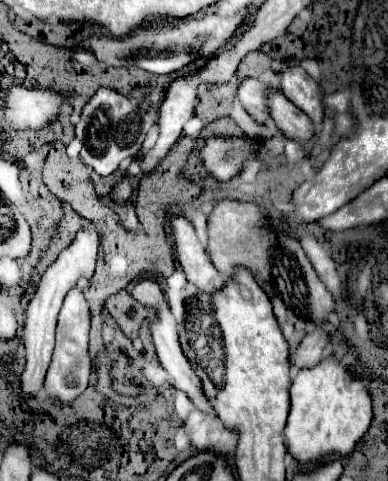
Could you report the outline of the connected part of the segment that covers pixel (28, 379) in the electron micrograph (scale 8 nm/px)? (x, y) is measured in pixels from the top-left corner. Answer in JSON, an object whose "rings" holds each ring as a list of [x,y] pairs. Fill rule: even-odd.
{"rings":[[[97,226],[91,228],[81,228],[73,242],[57,256],[57,260],[43,272],[39,286],[33,294],[33,298],[27,304],[25,310],[25,328],[23,328],[23,344],[25,344],[25,370],[21,374],[21,392],[35,396],[43,388],[43,380],[51,362],[51,352],[55,346],[55,324],[57,324],[57,314],[61,310],[63,298],[71,288],[81,288],[85,286],[95,272],[95,262],[97,262],[97,252],[101,244],[101,232]]]}

